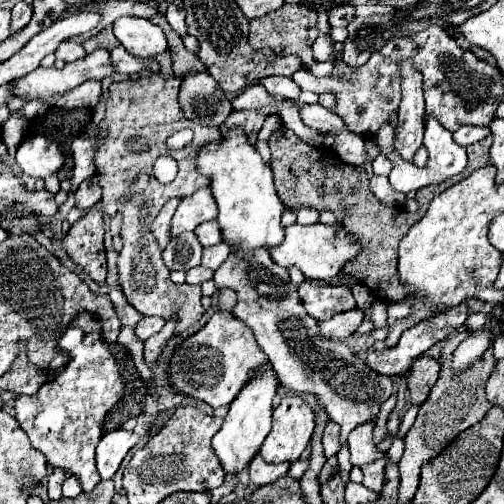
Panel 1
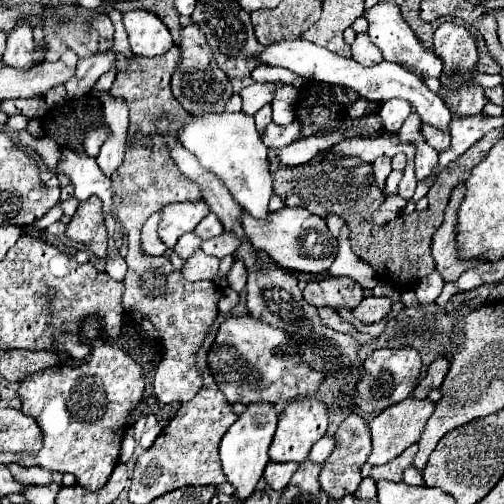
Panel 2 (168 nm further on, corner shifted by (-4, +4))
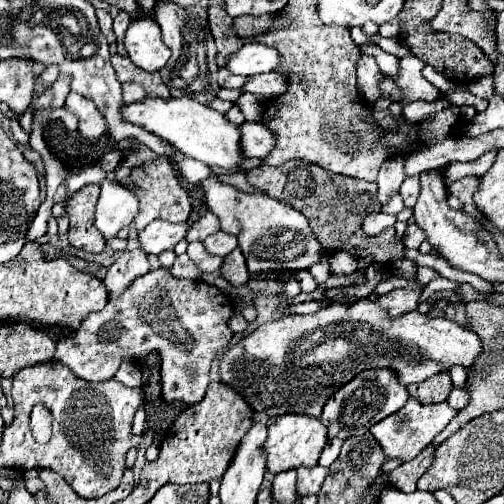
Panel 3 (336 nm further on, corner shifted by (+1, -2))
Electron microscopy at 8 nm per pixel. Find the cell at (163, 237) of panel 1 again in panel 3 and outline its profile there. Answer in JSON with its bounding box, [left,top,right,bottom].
[103,248,149,300]

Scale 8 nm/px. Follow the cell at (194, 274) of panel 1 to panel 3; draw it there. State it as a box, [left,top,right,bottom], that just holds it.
[169,254,201,280]

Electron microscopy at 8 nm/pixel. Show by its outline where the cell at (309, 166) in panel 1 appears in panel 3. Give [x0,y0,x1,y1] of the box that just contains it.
[247,164,403,264]

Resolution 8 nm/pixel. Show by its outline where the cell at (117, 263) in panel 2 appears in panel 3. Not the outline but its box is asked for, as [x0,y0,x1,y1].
[95,180,139,238]

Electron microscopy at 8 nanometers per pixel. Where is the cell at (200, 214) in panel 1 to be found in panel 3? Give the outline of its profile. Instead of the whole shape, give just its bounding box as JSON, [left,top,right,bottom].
[139,220,187,254]

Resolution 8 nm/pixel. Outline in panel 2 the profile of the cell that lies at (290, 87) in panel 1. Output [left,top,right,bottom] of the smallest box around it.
[240,82,286,116]

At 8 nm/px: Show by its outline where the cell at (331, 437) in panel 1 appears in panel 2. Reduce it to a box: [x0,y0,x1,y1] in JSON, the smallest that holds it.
[320,414,372,502]

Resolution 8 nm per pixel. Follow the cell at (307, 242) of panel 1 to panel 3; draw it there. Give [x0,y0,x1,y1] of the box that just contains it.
[201,176,325,274]

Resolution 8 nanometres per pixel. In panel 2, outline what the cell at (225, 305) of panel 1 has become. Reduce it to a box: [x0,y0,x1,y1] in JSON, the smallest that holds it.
[228,262,246,292]

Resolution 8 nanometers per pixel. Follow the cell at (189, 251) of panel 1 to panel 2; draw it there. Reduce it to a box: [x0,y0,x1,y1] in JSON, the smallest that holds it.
[174,232,202,260]

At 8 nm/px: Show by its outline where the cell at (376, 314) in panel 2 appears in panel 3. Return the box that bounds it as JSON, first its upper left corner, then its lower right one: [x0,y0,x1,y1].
[377,280,423,316]

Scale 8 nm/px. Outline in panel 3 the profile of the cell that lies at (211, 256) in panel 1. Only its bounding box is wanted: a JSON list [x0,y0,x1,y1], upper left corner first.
[203,230,237,258]

